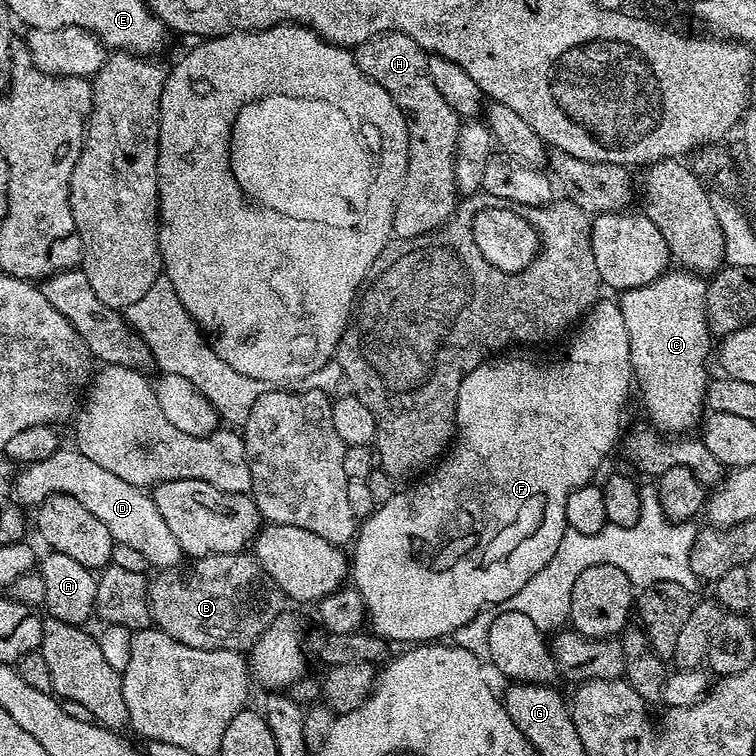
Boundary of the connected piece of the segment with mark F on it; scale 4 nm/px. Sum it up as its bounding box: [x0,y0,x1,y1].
[350,299,634,642]

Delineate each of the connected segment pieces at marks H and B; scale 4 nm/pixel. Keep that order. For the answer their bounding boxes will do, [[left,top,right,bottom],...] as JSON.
[[354,32,462,240],[148,551,286,654]]

